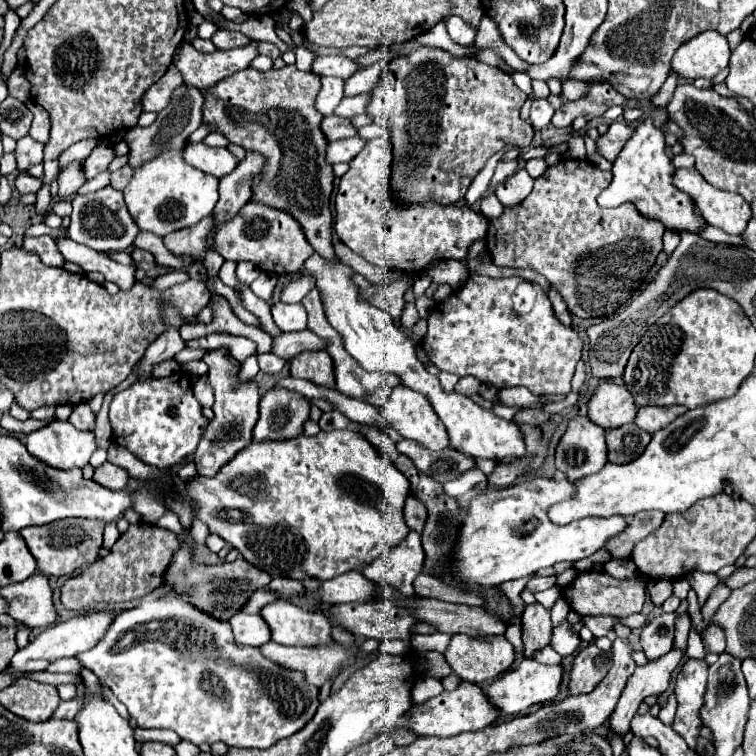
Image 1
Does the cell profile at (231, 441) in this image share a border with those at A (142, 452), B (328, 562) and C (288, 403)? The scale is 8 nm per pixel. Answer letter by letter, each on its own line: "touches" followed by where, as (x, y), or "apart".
A: touches (201, 438)
B: touches (226, 462)
C: touches (258, 419)

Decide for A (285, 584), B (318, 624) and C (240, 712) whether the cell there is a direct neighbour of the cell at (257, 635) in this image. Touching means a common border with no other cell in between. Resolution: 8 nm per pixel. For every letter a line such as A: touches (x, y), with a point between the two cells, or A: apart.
A: apart
B: touches (267, 625)
C: touches (236, 641)

